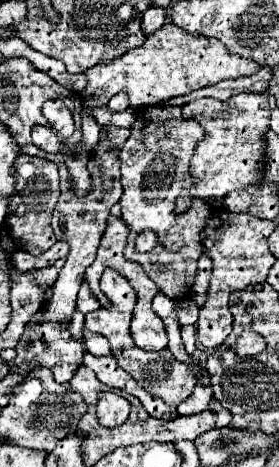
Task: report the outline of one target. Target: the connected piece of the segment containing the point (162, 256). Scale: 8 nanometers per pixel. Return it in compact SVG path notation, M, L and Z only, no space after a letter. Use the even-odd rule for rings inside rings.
M168 104L160 108L140 108L136 112L136 122L132 126L132 136L126 140L120 150L120 168L122 168L122 186L124 194L120 198L122 220L130 228L128 244L124 248L124 258L140 264L144 270L152 270L152 278L158 276L156 266L166 266L174 262L198 260L202 256L202 246L198 246L198 230L206 226L212 210L206 204L206 210L188 210L186 214L174 214L176 196L182 190L192 188L190 176L190 158L194 154L196 142L202 138L202 128L196 120L184 120L180 124L170 124L180 120L182 108L172 108ZM144 228L150 228L158 234L158 246L148 254L134 252L134 238Z

